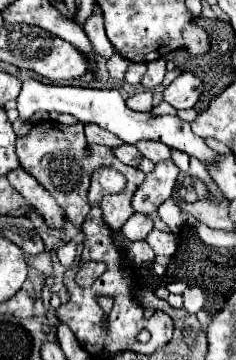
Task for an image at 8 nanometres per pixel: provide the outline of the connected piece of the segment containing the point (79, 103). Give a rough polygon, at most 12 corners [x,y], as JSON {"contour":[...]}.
{"contour":[[26,79],[20,119],[70,113],[124,143],[160,141],[206,169],[220,153],[176,115],[126,107],[116,89],[44,85]]}

